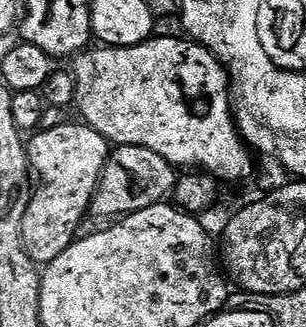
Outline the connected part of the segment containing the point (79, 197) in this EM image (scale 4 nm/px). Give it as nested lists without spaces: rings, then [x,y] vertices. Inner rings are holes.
[[[70,123],[55,127],[53,130],[38,130],[31,141],[26,142],[27,156],[30,158],[30,166],[37,184],[34,186],[34,193],[28,210],[24,217],[24,247],[27,253],[36,263],[46,263],[57,259],[65,247],[69,247],[72,241],[76,240],[80,232],[79,220],[87,213],[87,208],[96,200],[100,192],[100,181],[103,180],[105,170],[108,168],[109,143],[96,129],[86,123]]]

